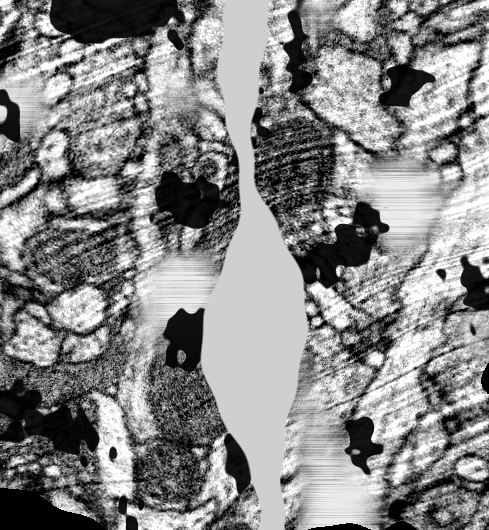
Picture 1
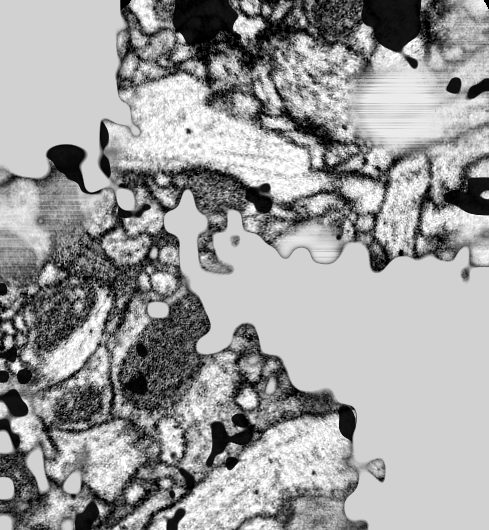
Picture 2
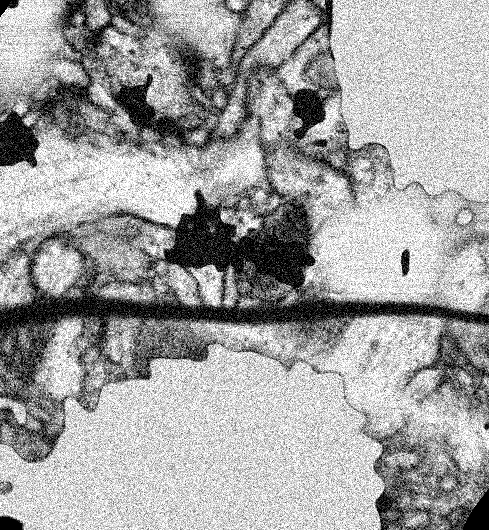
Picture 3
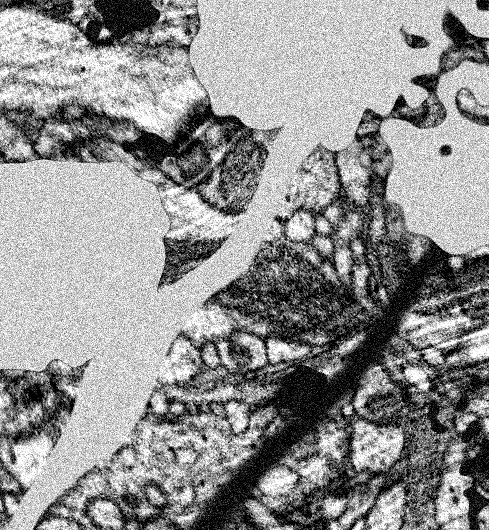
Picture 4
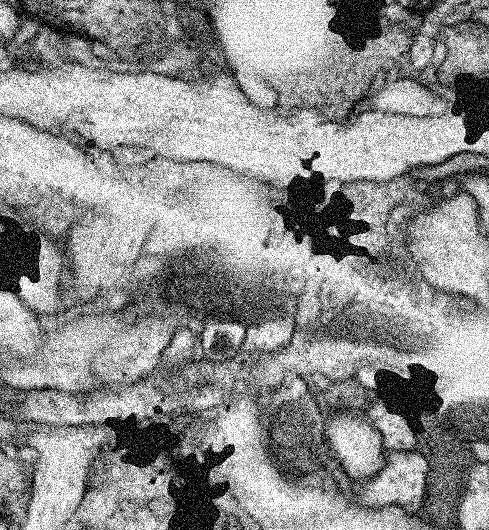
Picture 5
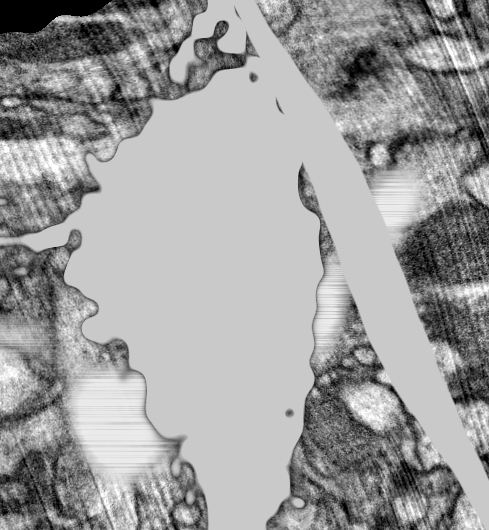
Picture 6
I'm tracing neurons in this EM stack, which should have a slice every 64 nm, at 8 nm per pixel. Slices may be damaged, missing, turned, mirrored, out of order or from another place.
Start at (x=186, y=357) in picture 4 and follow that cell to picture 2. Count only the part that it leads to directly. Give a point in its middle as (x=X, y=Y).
(x=364, y=223)

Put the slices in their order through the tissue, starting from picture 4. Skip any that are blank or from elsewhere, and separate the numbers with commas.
4, 6, 1, 5, 2, 3

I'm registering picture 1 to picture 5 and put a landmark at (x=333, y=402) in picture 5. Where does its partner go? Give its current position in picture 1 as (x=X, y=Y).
(x=110, y=295)

